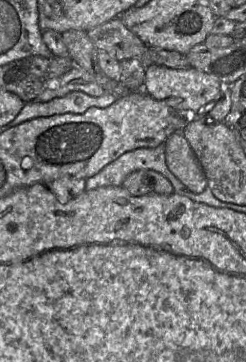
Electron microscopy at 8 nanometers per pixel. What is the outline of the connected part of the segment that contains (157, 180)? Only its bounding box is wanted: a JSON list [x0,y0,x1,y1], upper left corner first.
[121,170,174,196]

